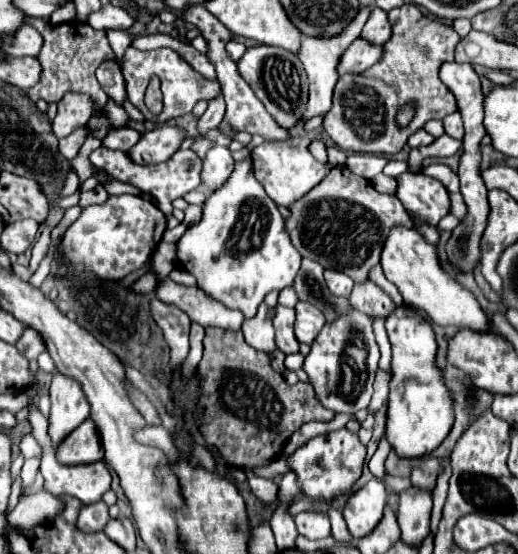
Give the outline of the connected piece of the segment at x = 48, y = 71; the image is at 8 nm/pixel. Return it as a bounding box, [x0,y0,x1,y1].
[25,17,115,115]

